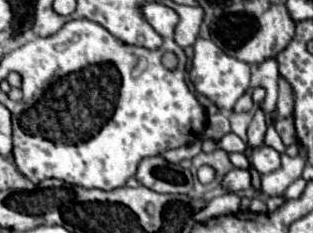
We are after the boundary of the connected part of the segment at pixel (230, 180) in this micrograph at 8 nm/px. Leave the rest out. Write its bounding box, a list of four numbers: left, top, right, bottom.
[222,168,250,192]

